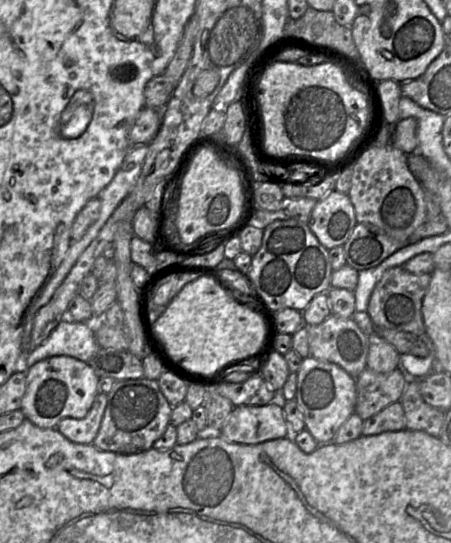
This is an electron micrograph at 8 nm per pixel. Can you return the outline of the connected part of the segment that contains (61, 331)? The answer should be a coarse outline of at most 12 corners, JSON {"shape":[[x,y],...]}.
{"shape":[[66,317],[17,371],[64,355],[89,362],[98,347],[94,322]]}

